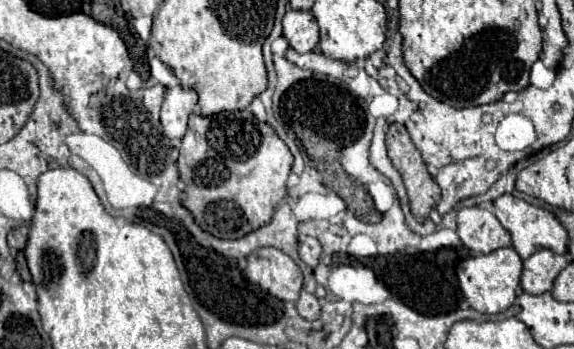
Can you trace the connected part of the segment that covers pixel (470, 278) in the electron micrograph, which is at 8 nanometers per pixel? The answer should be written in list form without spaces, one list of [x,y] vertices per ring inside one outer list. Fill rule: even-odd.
[[[502,247],[502,249],[496,249],[496,251],[492,251],[492,253],[488,253],[488,255],[478,255],[478,257],[470,257],[470,259],[464,259],[458,267],[456,267],[456,275],[458,275],[458,281],[460,281],[460,289],[462,289],[462,293],[464,293],[464,297],[466,297],[466,301],[472,305],[472,309],[476,309],[476,311],[480,311],[480,313],[500,313],[500,311],[506,311],[512,303],[514,303],[505,313],[503,314],[493,314],[490,315],[490,319],[478,319],[480,323],[482,321],[502,321],[502,319],[508,319],[508,317],[516,317],[518,315],[518,311],[516,311],[516,300],[520,295],[516,298],[516,293],[518,293],[518,287],[520,287],[520,277],[522,277],[522,257],[516,253],[516,249],[514,247]]]

